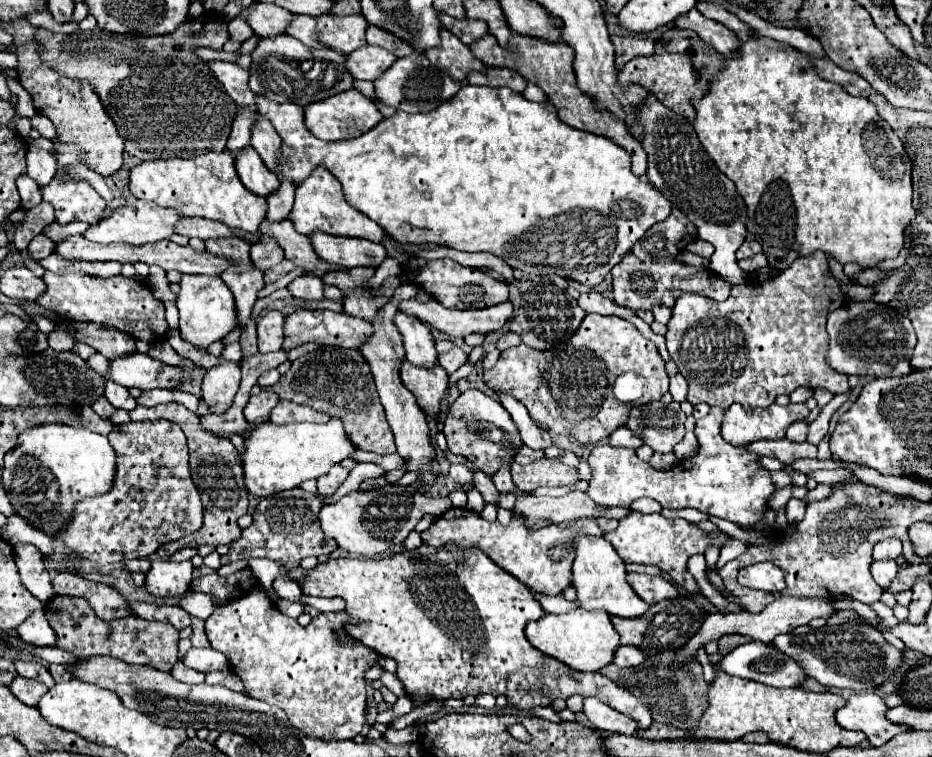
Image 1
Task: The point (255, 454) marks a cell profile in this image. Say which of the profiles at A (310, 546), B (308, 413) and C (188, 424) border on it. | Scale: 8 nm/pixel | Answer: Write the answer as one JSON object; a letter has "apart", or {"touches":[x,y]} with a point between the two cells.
{"A":{"touches":[279,492]},"B":{"touches":[298,421]},"C":{"touches":[244,476]}}

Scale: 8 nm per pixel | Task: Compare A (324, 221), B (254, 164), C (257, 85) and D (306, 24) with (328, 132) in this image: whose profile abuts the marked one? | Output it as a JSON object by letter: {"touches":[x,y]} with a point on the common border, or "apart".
{"A":"apart","B":"apart","C":{"touches":[329,96]},"D":"apart"}

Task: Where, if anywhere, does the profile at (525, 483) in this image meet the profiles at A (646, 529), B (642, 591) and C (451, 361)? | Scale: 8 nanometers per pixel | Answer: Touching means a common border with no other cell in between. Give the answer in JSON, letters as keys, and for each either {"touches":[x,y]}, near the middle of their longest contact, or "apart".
{"A":"apart","B":"apart","C":"apart"}

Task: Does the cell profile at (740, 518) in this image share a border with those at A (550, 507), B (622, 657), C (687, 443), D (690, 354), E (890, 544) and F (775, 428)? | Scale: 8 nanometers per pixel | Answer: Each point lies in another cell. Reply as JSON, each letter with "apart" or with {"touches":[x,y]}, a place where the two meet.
{"A":{"touches":[604,506]},"B":"apart","C":{"touches":[697,449]},"D":{"touches":[718,406]},"E":"apart","F":{"touches":[723,437]}}

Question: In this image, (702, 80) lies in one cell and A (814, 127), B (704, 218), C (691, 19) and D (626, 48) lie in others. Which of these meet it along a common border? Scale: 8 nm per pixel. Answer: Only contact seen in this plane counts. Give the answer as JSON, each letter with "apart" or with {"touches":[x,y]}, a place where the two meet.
{"A":{"touches":[706,90]},"B":{"touches":[668,108]},"C":{"touches":[702,39]},"D":{"touches":[638,55]}}

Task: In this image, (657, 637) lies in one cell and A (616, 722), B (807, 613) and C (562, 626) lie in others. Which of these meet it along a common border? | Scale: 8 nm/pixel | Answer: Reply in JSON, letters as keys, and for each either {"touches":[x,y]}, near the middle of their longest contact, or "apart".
{"A":"apart","B":{"touches":[694,634]},"C":{"touches":[615,630]}}

